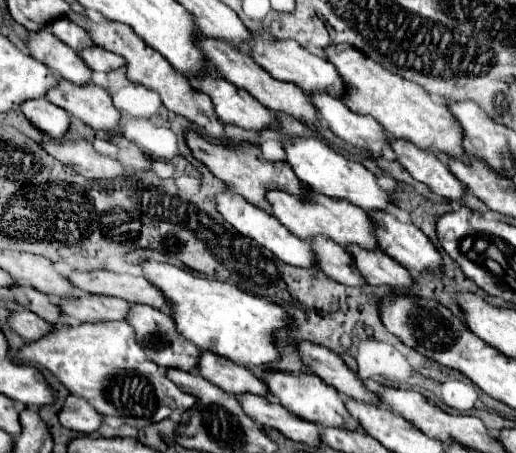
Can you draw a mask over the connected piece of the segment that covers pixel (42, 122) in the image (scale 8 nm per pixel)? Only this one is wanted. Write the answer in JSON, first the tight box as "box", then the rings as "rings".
{"box":[22,98,70,140],"rings":[[[46,98],[30,100],[30,102],[22,104],[22,112],[40,132],[48,134],[50,138],[60,140],[70,130],[70,116],[66,114],[66,110],[54,106]]]}

